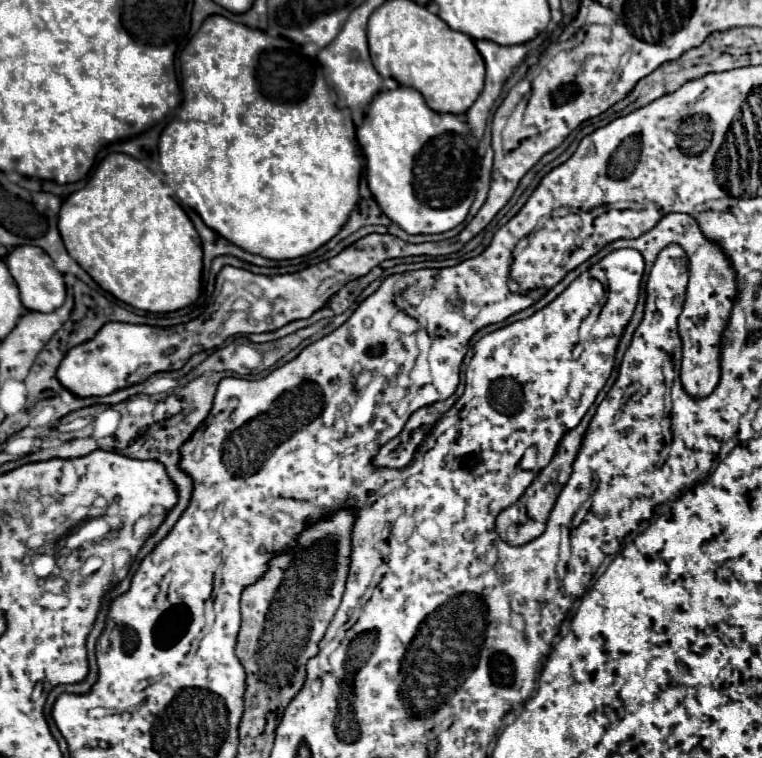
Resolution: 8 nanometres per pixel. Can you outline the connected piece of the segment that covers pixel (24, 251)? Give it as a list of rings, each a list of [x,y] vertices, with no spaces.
[[[19,246],[13,248],[7,258],[5,258],[11,276],[15,278],[19,292],[21,292],[21,302],[25,308],[33,312],[53,312],[59,308],[65,300],[65,282],[63,274],[53,266],[53,260],[47,252],[43,252],[37,246]]]

